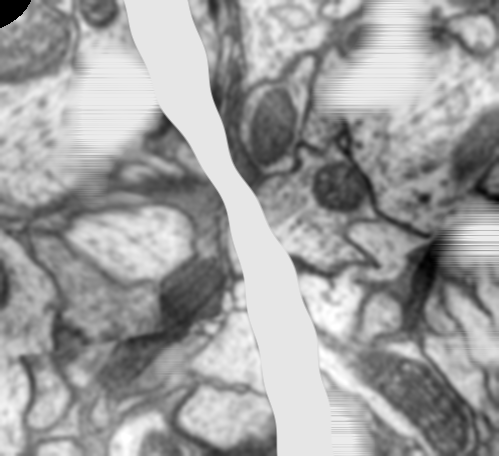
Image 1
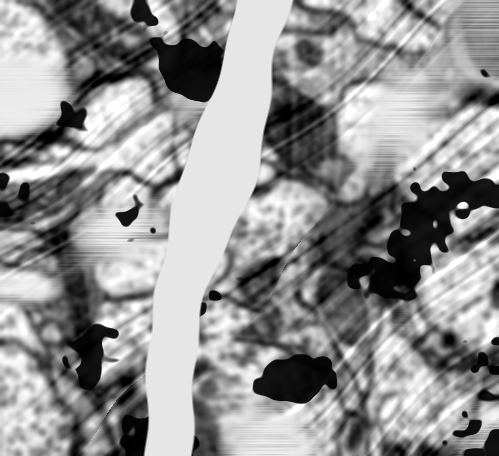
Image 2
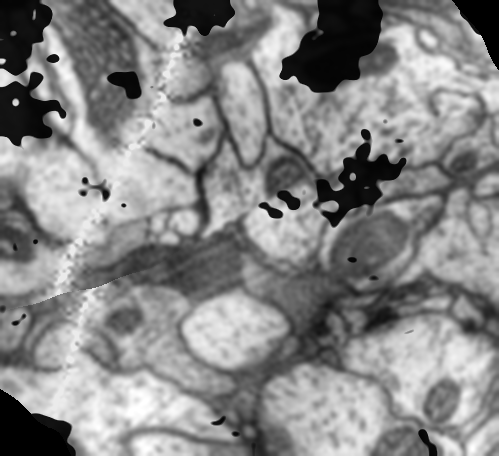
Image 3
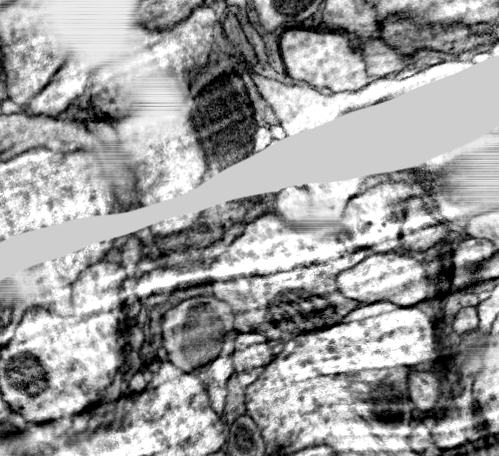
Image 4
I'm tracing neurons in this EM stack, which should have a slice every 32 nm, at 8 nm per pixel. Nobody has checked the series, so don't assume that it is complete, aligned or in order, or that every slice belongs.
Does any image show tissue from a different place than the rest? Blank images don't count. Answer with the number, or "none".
none

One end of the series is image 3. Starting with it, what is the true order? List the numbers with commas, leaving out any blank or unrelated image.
3, 2, 1, 4

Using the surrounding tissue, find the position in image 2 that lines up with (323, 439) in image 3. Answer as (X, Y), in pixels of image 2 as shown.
(461, 144)

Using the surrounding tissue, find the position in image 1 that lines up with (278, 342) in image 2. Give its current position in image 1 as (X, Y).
(346, 156)

